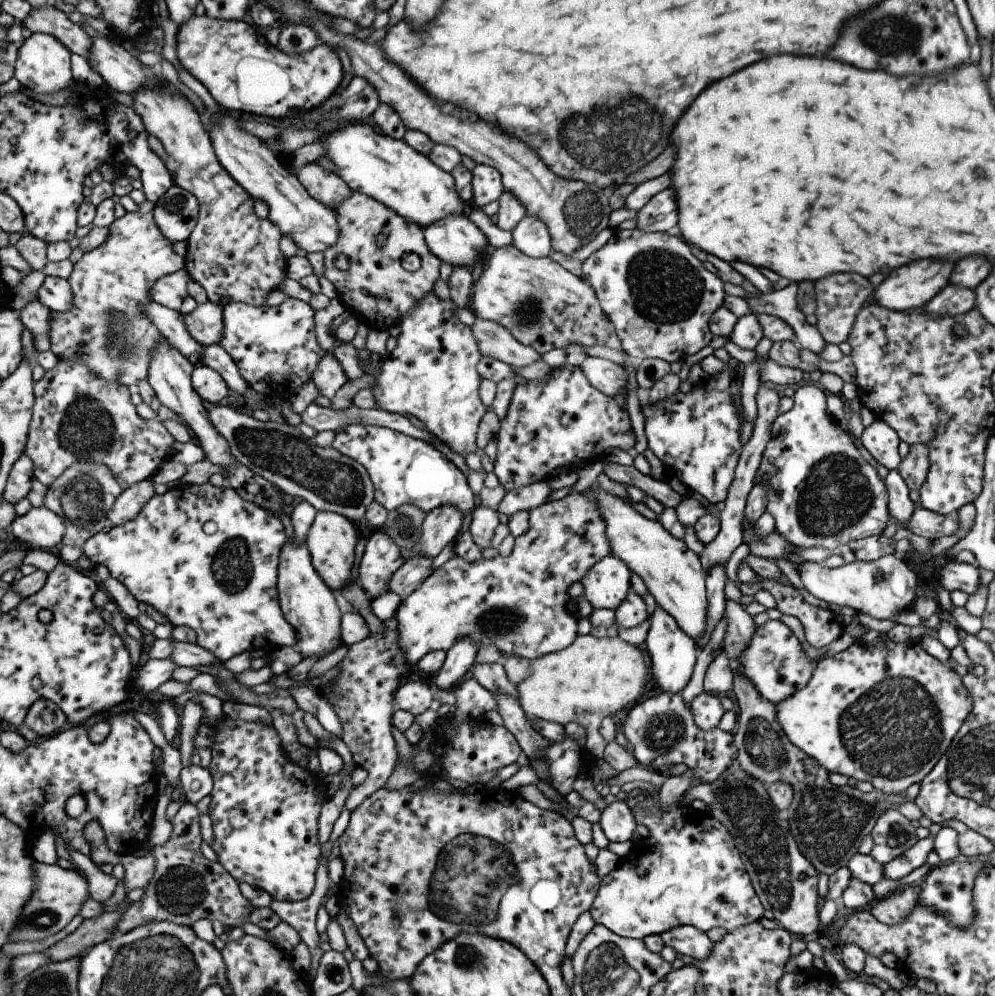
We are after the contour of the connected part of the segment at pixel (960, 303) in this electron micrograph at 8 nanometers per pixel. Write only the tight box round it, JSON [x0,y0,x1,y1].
[923,283,975,316]

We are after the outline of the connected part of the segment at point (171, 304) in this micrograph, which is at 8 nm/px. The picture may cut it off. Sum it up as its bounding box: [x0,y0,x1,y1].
[150,269,191,311]

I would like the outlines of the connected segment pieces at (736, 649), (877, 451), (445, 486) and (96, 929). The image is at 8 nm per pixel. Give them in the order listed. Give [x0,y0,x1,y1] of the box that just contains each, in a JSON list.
[[722,598,757,670],[860,420,901,470],[332,422,475,516],[43,898,130,963]]

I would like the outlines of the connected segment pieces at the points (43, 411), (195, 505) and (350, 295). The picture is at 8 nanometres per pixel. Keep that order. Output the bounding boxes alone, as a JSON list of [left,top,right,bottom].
[[24,360,175,489],[82,482,297,664],[297,161,442,332]]

